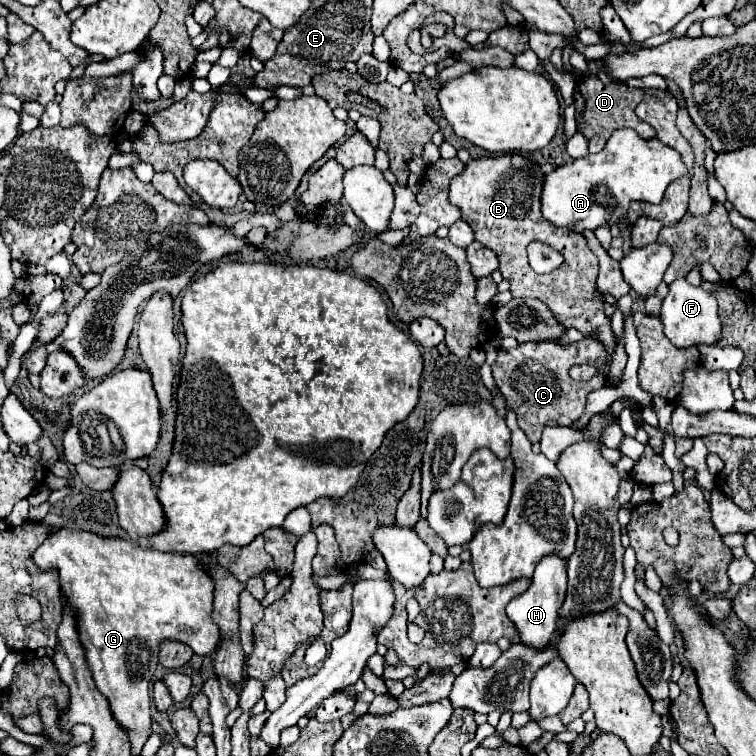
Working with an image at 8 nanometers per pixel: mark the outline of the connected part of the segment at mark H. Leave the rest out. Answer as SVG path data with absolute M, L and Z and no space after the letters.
M545 556L545 560L541 560L537 564L531 580L533 582L527 588L527 592L509 602L507 618L517 628L521 644L525 644L529 648L535 648L535 650L543 650L551 644L553 632L557 630L559 608L565 600L565 590L567 590L567 564L557 556Z

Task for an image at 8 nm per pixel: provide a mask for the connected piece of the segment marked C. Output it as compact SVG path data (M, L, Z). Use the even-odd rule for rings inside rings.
M583 338L579 342L573 342L569 346L559 346L555 342L525 342L517 348L499 348L497 360L493 362L493 378L501 394L505 396L507 404L517 412L517 424L523 432L543 432L547 420L557 420L561 426L571 426L583 412L585 412L585 398L591 390L597 390L603 386L603 374L595 376L589 382L573 382L569 376L569 368L573 364L605 364L605 348L597 344L597 340Z

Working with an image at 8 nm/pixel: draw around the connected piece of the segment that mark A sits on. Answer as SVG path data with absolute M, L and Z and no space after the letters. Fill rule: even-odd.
M617 128L599 154L577 158L545 176L541 212L551 224L573 232L597 230L613 222L617 222L623 232L631 226L627 210L633 200L659 204L669 182L681 178L685 172L681 156L673 148L661 144L657 138L643 140L631 128Z

